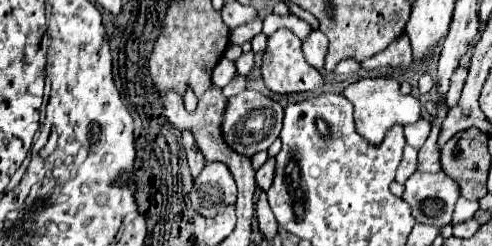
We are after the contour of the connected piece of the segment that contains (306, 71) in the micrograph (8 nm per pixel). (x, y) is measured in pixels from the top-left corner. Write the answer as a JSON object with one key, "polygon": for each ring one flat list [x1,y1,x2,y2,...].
{"polygon":[[280,28,266,40,266,50,262,54,262,64,260,72,264,78,264,84,268,90,276,94,294,94,294,92,308,92,308,90,318,90,324,86,324,76,320,70,310,66,300,50,300,38,294,36,290,30]]}

